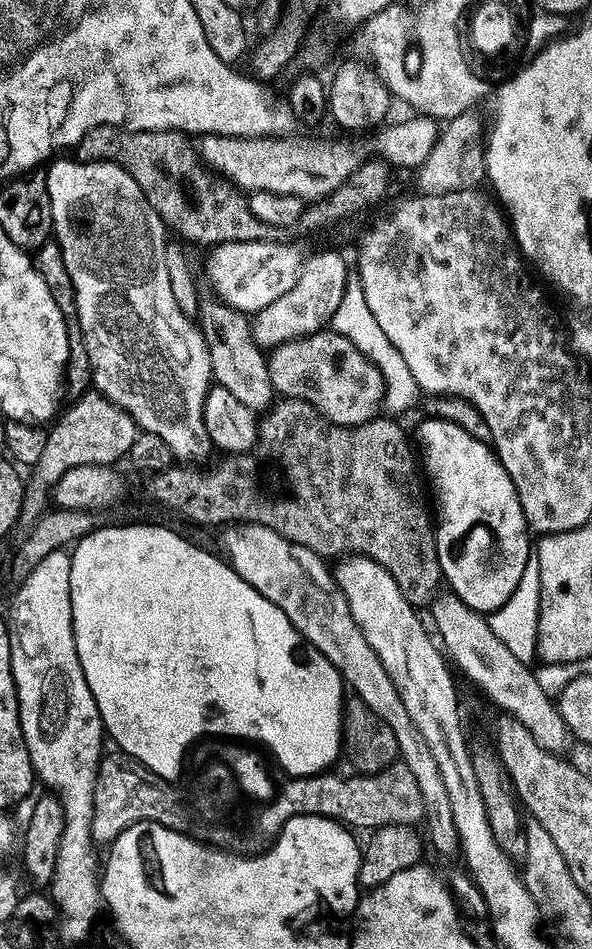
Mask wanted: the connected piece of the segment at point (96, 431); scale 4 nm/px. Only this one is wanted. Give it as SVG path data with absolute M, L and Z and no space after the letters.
M89 390L73 404L76 405L64 417L61 415L51 425L53 428L47 429L48 437L46 447L42 449L42 458L38 458L38 462L30 468L32 481L27 481L24 490L21 521L35 522L39 516L44 515L50 504L50 489L72 467L83 464L115 465L115 460L123 461L130 446L134 446L138 431L134 418L126 414L126 410L107 400L100 392Z

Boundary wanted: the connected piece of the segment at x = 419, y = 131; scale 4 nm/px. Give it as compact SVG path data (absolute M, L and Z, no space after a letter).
M416 114L412 118L401 124L385 123L365 135L365 140L279 140L281 137L276 134L258 137L201 135L198 151L200 159L215 175L223 176L245 194L268 191L274 195L297 196L303 202L315 202L334 194L334 190L368 160L379 158L397 169L418 169L434 150L442 128L428 116Z

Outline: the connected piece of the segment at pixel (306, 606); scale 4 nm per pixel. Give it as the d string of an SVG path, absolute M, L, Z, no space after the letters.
M240 522L235 526L225 527L223 532L223 555L232 569L250 586L254 586L258 594L274 602L274 606L278 606L282 614L290 618L290 622L300 631L305 641L340 671L343 683L351 691L353 688L358 699L370 710L374 710L374 714L382 717L390 730L394 730L394 738L398 738L400 747L399 759L410 770L410 774L414 774L414 782L418 782L418 794L422 794L423 823L428 824L427 843L432 843L433 850L444 856L459 857L460 835L454 826L449 795L446 794L438 764L434 762L422 734L411 723L390 675L383 669L382 662L354 622L350 606L342 590L336 585L335 575L324 565L327 563L306 546L298 546L261 524Z

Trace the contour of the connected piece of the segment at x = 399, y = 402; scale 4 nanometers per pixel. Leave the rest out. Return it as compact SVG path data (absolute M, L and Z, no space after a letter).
M350 286L345 289L345 296L339 304L338 310L332 316L331 329L342 334L350 343L358 349L368 360L376 365L384 379L383 407L392 412L404 412L412 403L418 400L418 389L414 382L414 374L410 374L410 366L402 362L402 354L394 349L378 322L374 321L370 308L366 306L364 295L359 286Z

